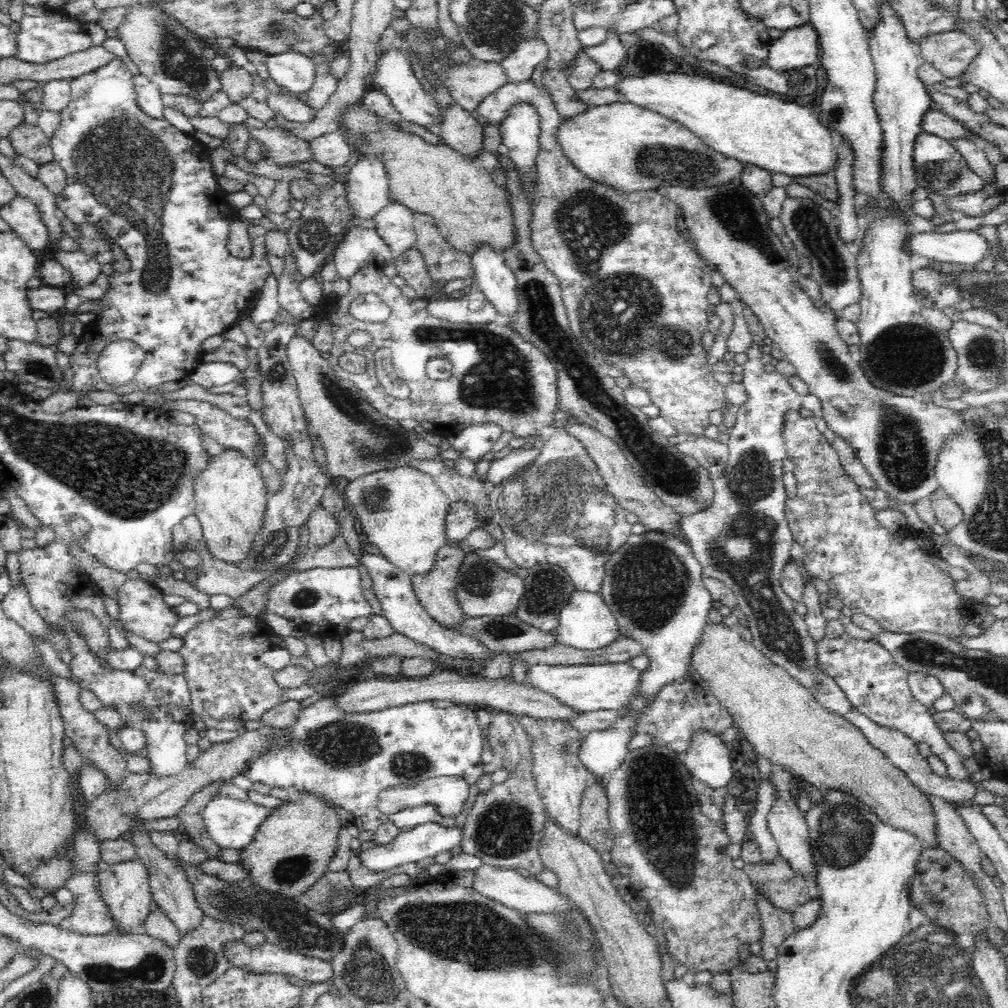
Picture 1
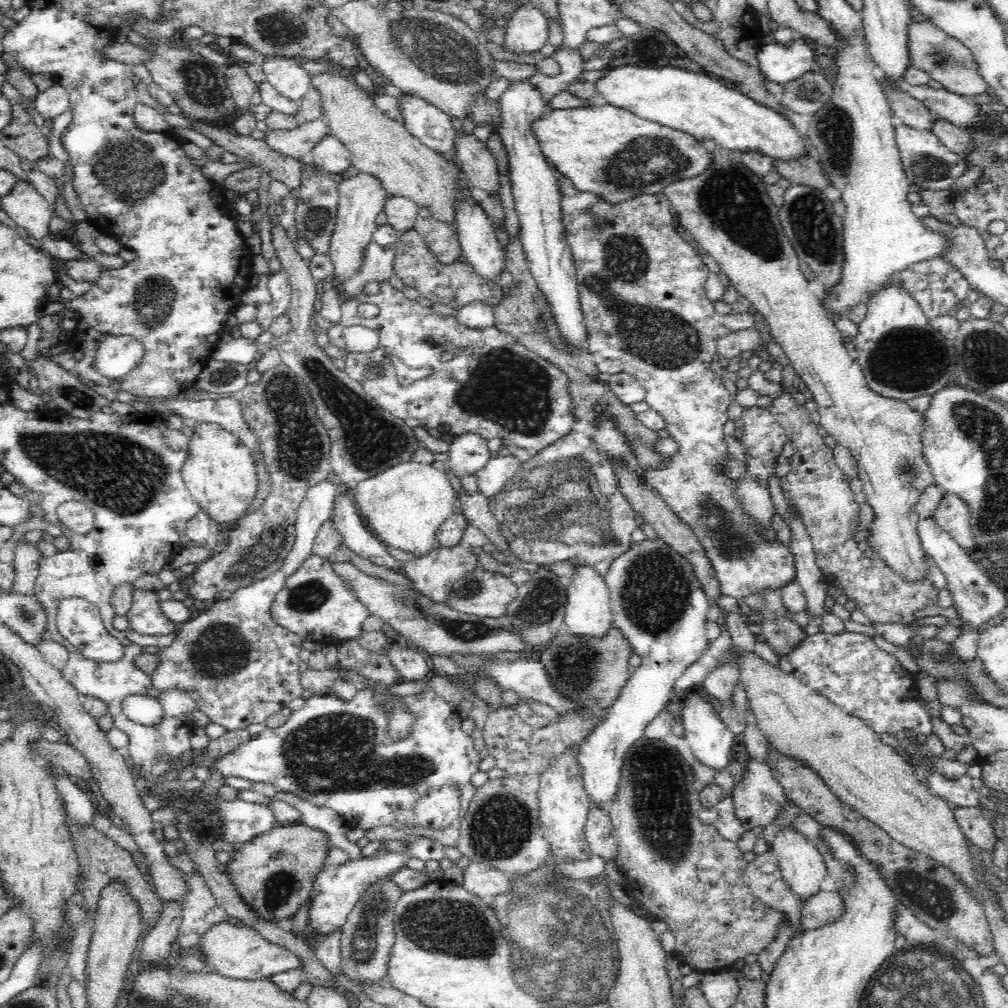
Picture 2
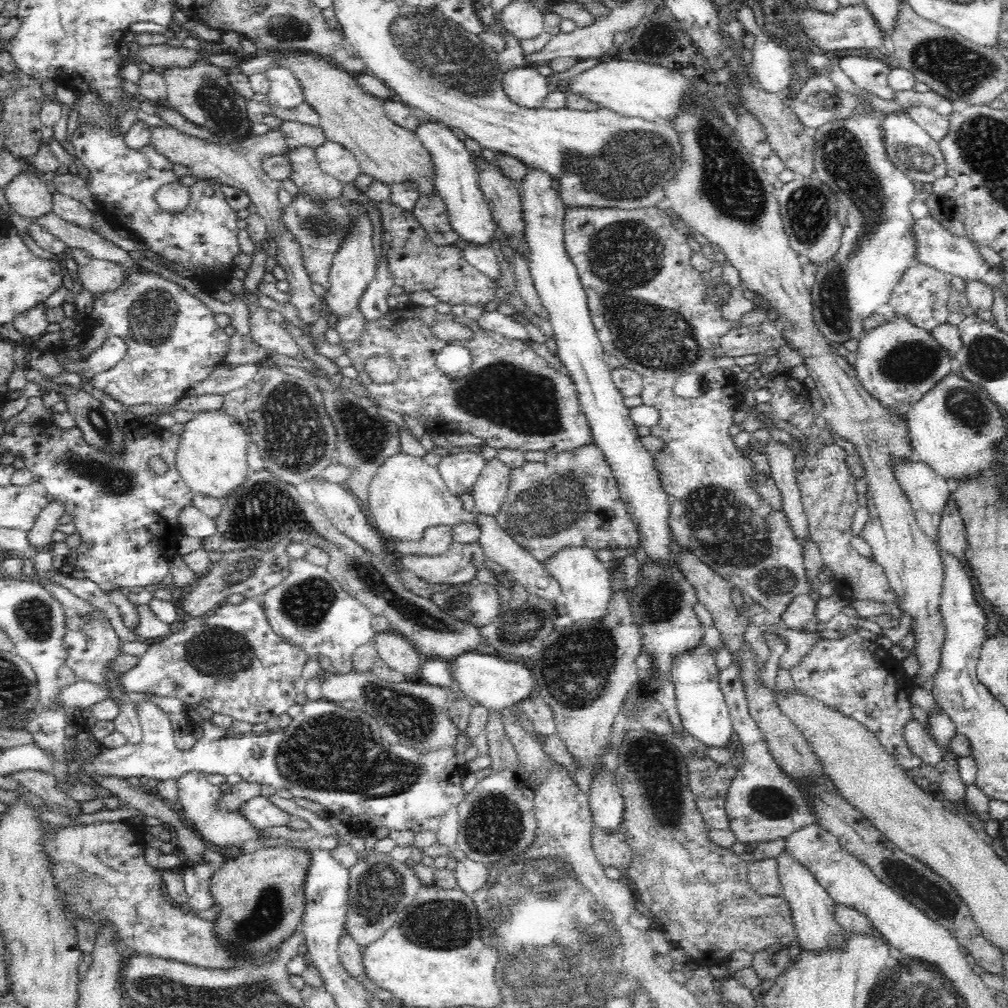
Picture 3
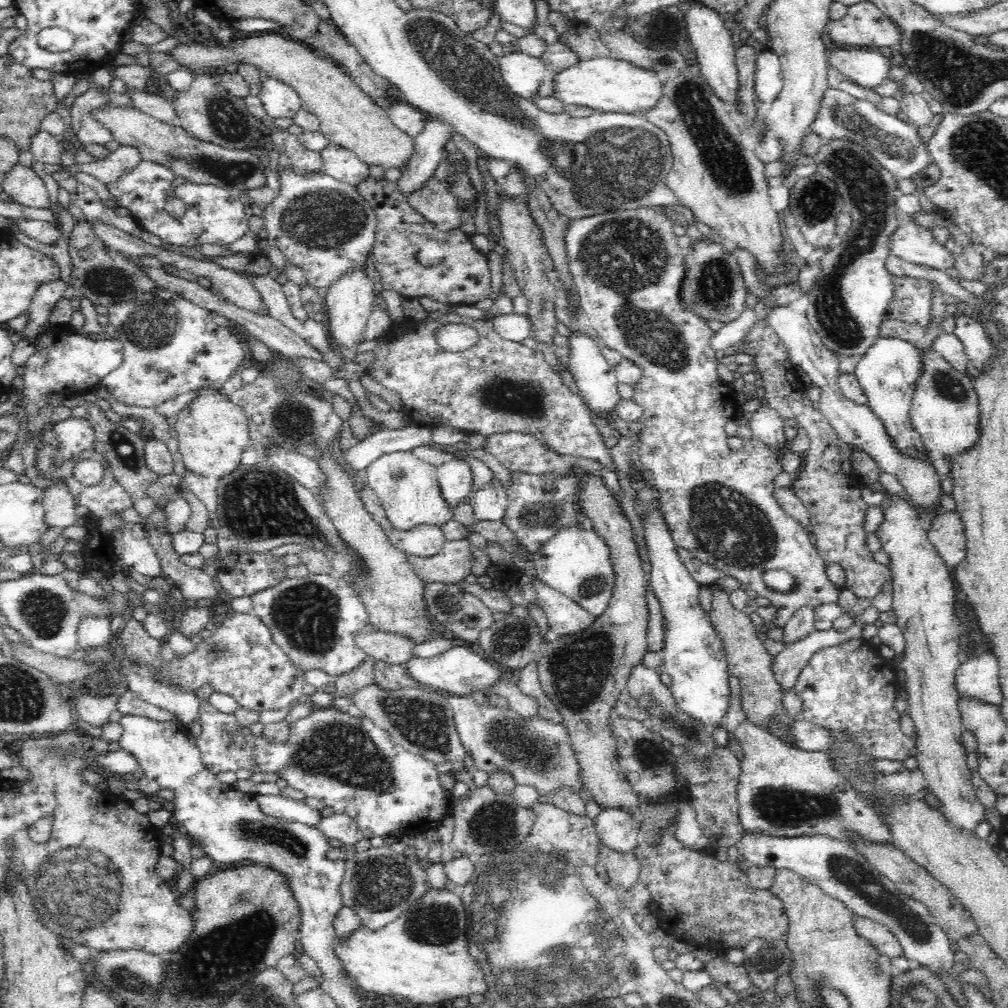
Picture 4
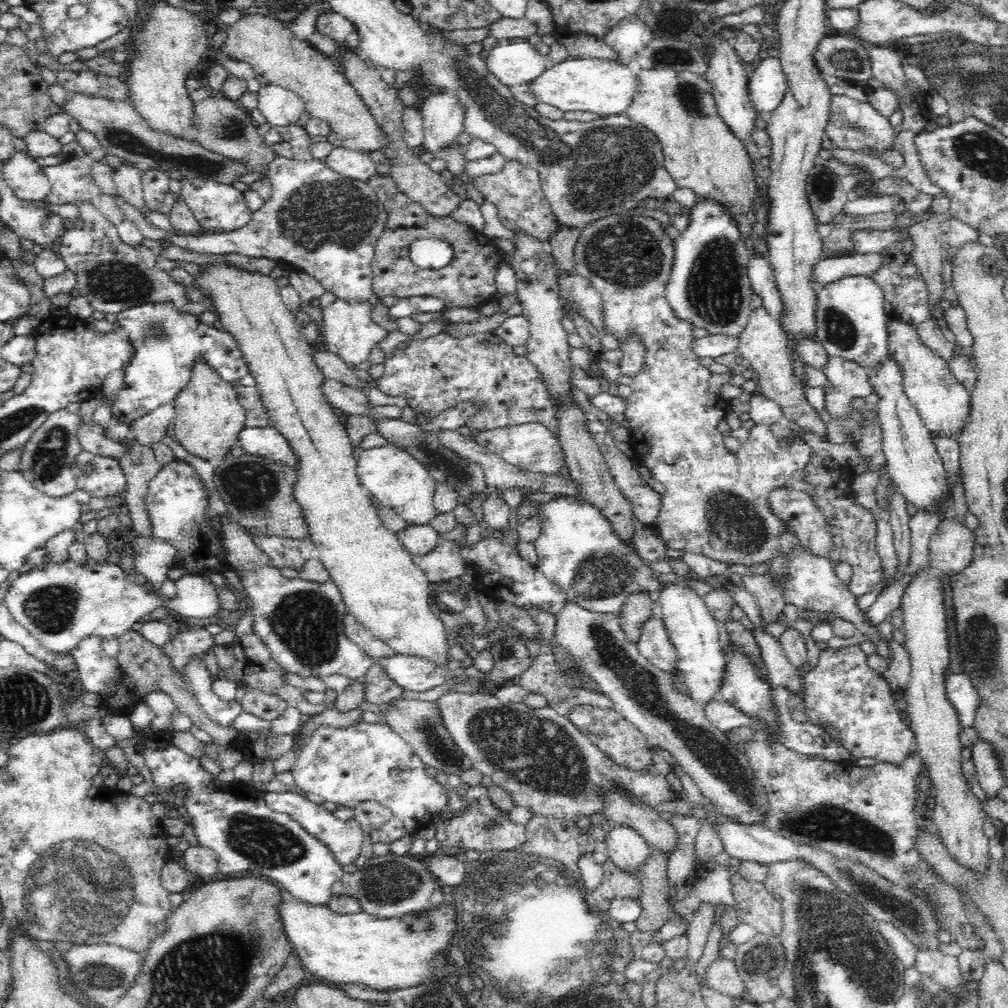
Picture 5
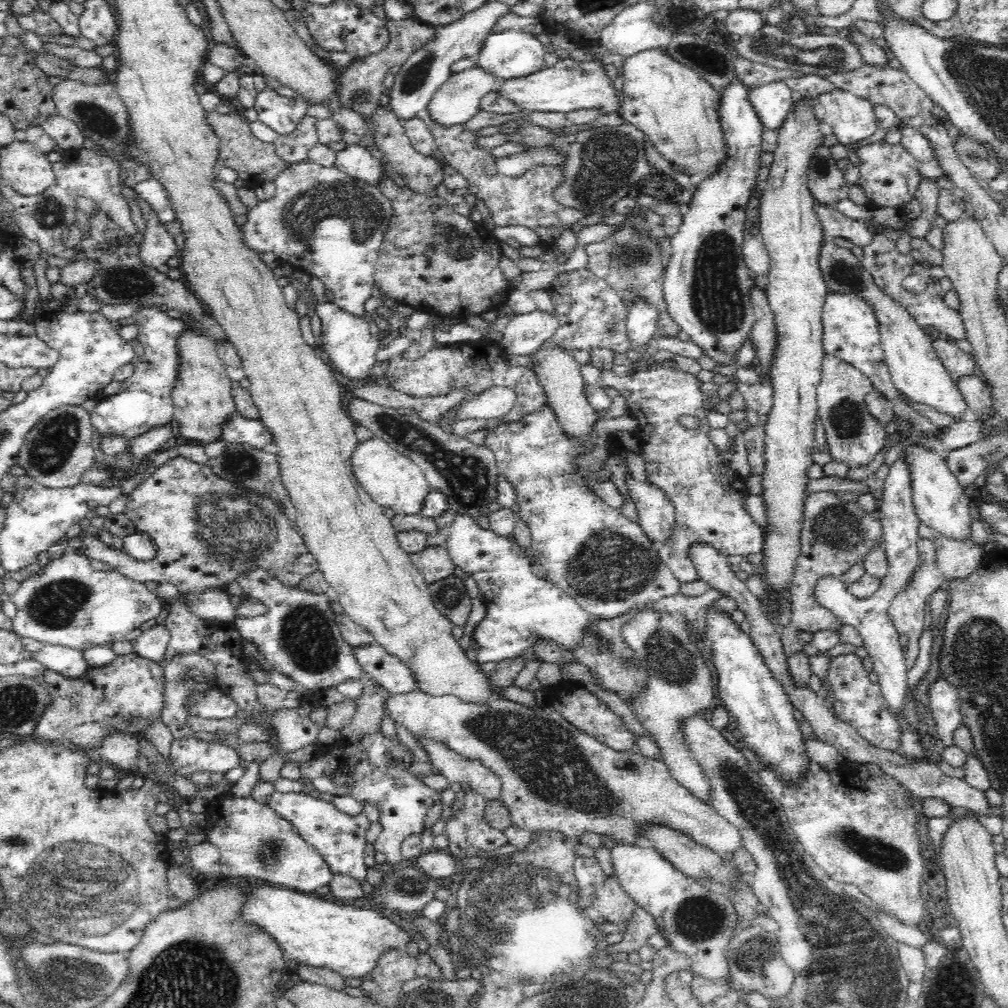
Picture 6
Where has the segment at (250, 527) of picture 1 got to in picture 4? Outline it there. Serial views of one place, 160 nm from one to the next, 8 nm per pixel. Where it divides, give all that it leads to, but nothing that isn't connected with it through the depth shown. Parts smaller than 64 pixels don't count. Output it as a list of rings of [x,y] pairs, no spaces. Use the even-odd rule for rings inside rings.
[[[202,389],[200,397],[178,414],[172,431],[179,441],[180,456],[185,470],[198,478],[221,480],[232,474],[240,462],[246,446],[250,446],[248,418],[219,390]]]

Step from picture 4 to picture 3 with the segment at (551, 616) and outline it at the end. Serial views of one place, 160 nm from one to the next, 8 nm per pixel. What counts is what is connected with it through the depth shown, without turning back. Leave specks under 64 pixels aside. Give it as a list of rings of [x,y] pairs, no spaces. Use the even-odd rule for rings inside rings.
[[[474,510],[476,514],[476,523],[481,528],[481,535],[479,543],[482,545],[482,550],[487,558],[490,558],[494,564],[502,566],[503,570],[509,570],[514,578],[522,585],[527,591],[536,593],[540,597],[546,599],[552,599],[556,609],[558,609],[559,616],[565,614],[565,606],[562,605],[563,598],[561,592],[561,586],[558,584],[558,580],[554,579],[543,563],[538,562],[533,554],[527,553],[496,521],[495,516],[485,514],[484,512],[478,512]]]

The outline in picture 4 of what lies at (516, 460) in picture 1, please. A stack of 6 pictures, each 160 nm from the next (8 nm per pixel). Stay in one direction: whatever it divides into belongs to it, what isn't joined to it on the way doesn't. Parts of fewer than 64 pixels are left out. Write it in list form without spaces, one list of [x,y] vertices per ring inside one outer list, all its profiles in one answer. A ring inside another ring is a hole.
[[[498,478],[486,482],[480,490],[470,493],[471,505],[474,508],[474,519],[501,521],[507,510],[507,489]]]

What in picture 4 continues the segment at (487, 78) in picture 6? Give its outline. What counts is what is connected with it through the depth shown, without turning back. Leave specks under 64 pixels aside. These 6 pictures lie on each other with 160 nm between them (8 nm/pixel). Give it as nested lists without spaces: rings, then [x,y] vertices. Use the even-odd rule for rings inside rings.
[[[425,114],[424,130],[414,138],[414,156],[395,182],[404,196],[418,192],[435,177],[444,156],[444,146],[454,134],[450,125],[436,120],[431,114]]]

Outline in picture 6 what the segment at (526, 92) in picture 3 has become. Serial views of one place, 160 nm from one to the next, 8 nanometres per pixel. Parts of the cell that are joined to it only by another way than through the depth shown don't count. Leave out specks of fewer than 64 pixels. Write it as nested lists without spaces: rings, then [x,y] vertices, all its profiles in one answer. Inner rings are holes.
[[[508,30],[502,34],[488,35],[476,57],[476,66],[483,68],[488,74],[504,81],[518,80],[534,74],[545,67],[546,50],[542,42],[532,34]]]

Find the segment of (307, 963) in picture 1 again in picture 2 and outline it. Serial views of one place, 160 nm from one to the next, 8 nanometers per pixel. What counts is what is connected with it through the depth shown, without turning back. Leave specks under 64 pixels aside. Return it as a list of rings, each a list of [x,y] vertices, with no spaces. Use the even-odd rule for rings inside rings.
[[[223,923],[211,930],[202,939],[200,949],[208,955],[208,961],[214,965],[214,970],[218,974],[233,980],[262,981],[275,974],[290,970],[300,970],[305,968],[305,963],[286,947],[274,944],[262,938],[253,929],[245,925],[233,926]]]

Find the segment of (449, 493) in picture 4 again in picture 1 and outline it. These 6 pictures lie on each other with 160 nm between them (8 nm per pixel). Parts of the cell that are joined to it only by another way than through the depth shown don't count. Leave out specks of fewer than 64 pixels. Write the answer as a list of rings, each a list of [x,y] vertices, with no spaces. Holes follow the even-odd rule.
[[[483,422],[463,427],[447,440],[454,450],[460,453],[461,457],[476,462],[491,452],[502,432],[503,429],[498,424]]]

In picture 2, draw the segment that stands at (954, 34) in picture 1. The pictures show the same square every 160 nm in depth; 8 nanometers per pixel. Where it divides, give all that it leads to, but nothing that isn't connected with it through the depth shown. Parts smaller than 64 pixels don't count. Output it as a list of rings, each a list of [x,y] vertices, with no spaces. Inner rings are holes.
[[[912,22],[908,35],[910,47],[910,63],[915,67],[926,70],[933,80],[940,82],[944,89],[973,97],[984,94],[987,84],[977,73],[973,52],[962,42],[952,38],[931,22]]]

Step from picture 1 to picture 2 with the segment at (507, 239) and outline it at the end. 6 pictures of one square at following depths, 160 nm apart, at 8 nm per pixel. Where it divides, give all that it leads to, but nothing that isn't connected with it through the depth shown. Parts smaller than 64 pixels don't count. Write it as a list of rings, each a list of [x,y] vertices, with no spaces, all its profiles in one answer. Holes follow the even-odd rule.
[[[329,74],[312,76],[312,87],[318,87],[322,95],[323,118],[330,127],[329,134],[341,140],[350,151],[351,166],[376,176],[390,197],[414,201],[419,208],[428,209],[435,220],[457,232],[458,204],[463,197],[474,199],[465,198],[465,189],[477,191],[469,181],[462,180],[457,163],[412,136],[403,122],[383,115],[376,108],[372,95],[358,88],[352,79]]]

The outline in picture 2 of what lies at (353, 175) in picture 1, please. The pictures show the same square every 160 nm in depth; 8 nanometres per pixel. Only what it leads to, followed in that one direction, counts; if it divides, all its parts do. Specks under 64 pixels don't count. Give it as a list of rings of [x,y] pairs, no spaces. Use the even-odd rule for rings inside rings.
[[[358,172],[356,176],[339,183],[337,219],[329,254],[334,265],[333,278],[337,283],[343,283],[343,280],[360,266],[361,252],[372,240],[372,234],[377,228],[376,218],[389,197],[390,194],[384,189],[382,182],[370,172]]]

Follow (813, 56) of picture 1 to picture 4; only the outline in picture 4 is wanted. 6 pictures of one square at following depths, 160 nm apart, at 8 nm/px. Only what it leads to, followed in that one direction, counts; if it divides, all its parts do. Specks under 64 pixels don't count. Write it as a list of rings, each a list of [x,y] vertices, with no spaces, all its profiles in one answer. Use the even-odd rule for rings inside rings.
[[[768,46],[755,54],[755,89],[758,101],[772,102],[783,89],[783,72],[778,55]]]

